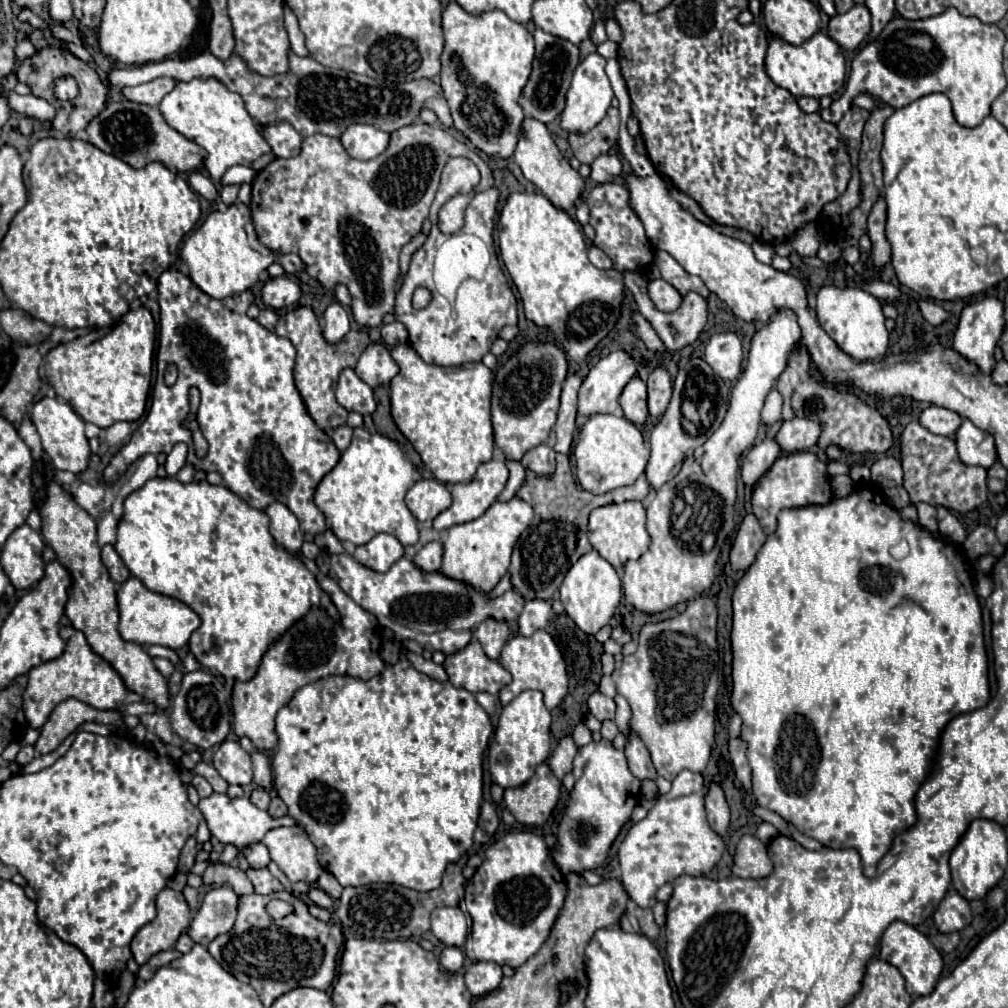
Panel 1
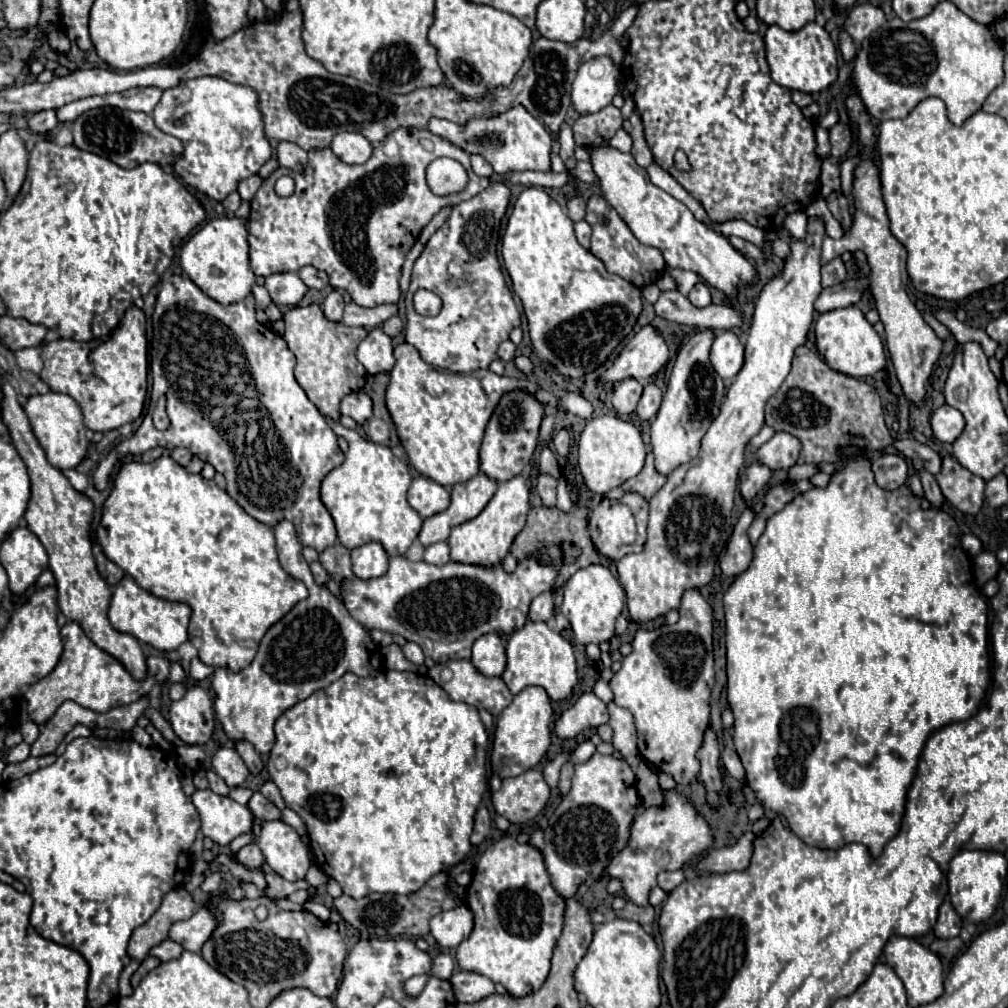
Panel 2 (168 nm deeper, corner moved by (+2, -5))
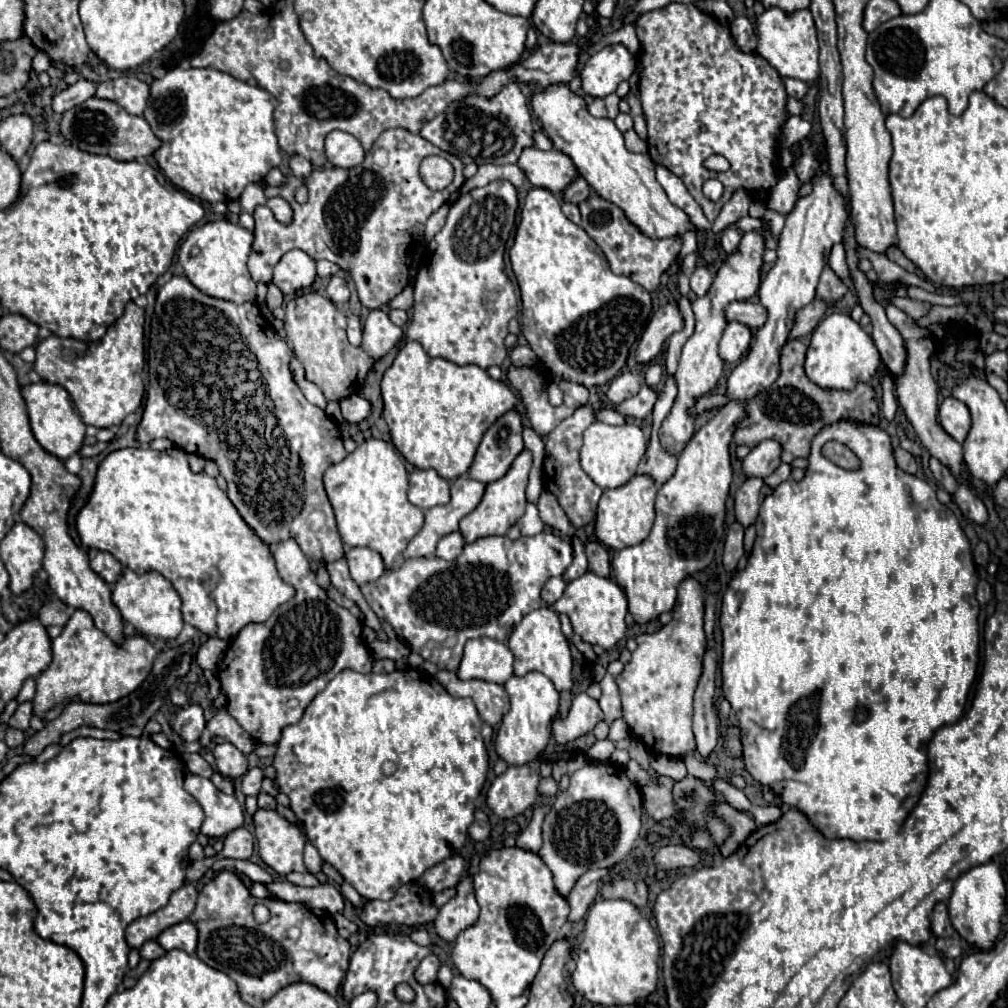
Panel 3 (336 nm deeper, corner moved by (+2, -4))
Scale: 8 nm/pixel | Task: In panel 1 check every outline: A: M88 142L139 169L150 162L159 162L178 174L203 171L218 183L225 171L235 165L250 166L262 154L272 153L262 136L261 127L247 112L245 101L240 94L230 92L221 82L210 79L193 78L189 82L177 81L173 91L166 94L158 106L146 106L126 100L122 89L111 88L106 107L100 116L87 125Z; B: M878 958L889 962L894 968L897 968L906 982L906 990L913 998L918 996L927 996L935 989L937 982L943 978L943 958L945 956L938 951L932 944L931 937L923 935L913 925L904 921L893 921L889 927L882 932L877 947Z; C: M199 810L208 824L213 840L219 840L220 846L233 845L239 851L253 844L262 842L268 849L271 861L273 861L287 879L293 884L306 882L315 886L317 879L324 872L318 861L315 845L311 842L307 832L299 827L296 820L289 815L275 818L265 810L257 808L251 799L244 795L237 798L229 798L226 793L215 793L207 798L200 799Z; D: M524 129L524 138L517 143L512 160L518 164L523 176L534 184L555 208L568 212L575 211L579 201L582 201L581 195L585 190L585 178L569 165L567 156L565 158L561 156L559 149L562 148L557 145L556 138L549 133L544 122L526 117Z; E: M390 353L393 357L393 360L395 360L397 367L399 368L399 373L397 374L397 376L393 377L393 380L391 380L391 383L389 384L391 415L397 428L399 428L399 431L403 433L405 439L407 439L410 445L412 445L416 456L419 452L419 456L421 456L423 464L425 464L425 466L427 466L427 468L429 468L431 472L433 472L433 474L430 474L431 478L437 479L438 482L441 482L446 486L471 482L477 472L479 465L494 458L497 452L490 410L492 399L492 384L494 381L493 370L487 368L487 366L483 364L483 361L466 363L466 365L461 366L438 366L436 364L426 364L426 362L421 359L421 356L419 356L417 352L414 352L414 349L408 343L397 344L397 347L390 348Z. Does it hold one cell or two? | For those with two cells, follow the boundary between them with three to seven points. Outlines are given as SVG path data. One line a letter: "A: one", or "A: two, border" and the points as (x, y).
A: two, border (158, 106), (160, 114), (172, 127), (198, 143), (205, 150), (206, 157), (203, 170)
B: one
C: two, border (296, 824), (273, 827), (262, 838), (262, 841)
D: one
E: one

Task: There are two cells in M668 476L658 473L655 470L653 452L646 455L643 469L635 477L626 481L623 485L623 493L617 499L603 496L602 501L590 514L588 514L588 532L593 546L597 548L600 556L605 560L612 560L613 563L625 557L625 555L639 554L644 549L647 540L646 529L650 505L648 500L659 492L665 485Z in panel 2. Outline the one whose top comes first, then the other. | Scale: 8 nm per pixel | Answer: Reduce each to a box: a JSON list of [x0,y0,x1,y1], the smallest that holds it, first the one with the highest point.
[[623,452,668,500],[587,491,649,563]]

